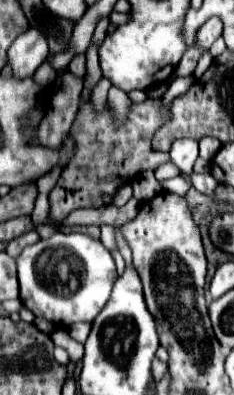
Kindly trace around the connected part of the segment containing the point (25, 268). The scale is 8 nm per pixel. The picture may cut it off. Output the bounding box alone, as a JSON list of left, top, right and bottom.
[16,233,118,329]

